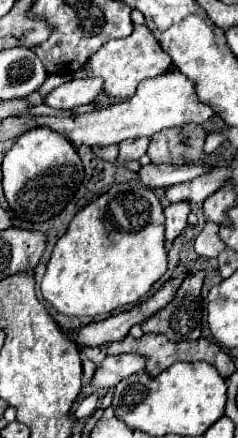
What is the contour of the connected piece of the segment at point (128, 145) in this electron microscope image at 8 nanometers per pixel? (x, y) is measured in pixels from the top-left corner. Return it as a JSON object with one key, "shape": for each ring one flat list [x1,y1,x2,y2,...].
{"shape":[[135,138,135,140,123,140,119,144,119,156,117,162,123,164,127,160,139,160,149,146,149,138]]}

